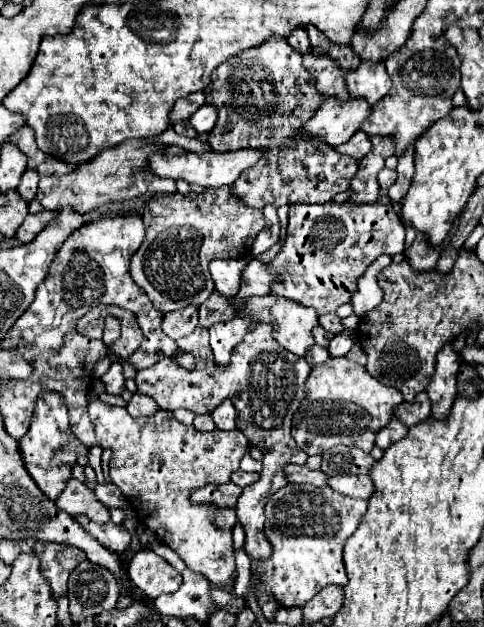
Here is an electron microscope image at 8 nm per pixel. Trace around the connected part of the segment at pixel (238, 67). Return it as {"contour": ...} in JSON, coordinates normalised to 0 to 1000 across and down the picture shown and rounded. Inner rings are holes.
{"contour":[[[558,61],[529,80],[504,80],[504,86],[475,93],[446,108],[430,163],[455,175],[450,195],[430,217],[442,242],[570,233],[587,220],[603,220],[603,207],[653,179],[653,163],[665,163],[661,150],[645,144],[636,115],[624,108],[624,93],[603,80],[591,61]]]}

